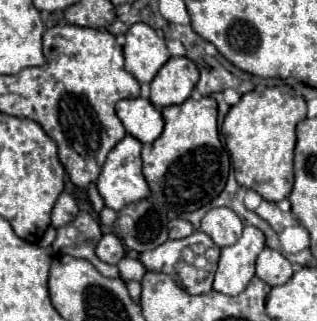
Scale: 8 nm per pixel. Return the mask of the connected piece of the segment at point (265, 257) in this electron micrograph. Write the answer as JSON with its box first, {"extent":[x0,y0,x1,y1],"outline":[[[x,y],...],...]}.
{"extent":[255,248,293,286],"outline":[[[265,248],[257,258],[255,274],[269,286],[279,286],[293,276],[293,264],[281,252],[273,248]]]}

